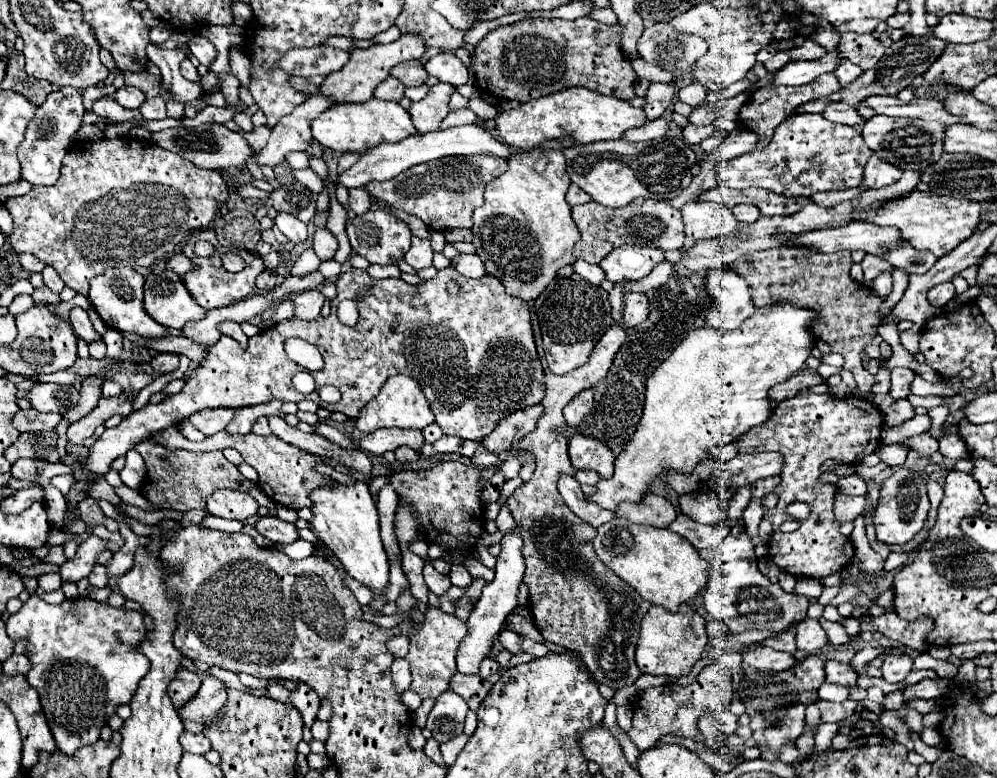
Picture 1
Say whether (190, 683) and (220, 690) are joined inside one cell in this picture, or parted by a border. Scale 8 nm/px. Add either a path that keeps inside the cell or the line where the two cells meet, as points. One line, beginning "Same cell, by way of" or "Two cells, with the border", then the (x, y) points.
Two cells, with the border (176, 708), (182, 707), (182, 705), (191, 701), (192, 697), (196, 696), (202, 684), (202, 678)

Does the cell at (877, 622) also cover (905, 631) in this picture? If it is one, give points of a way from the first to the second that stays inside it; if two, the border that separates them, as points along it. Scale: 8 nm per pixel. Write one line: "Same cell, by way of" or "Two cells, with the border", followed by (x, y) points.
Same cell, by way of (906, 637)

